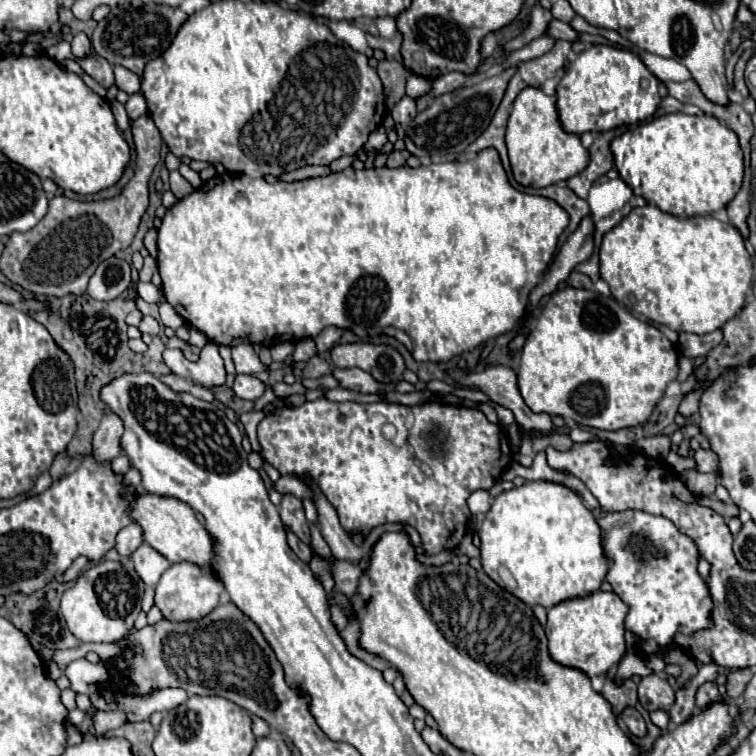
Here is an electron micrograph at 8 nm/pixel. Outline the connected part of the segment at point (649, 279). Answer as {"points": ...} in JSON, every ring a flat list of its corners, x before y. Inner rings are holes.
{"points":[[653,203,635,207,619,225,605,233,599,249,599,261,601,279,607,281,613,297,629,311,643,315,657,325,667,325,669,329,697,335,715,331,733,319,745,305,745,295,753,281,751,255,745,249,741,233,733,225,721,223,711,215,679,219,663,213]]}

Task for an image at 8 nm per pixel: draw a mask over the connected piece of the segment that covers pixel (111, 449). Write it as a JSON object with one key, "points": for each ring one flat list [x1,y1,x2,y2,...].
{"points":[[105,415,99,429,93,435,93,457,99,463,111,463,121,455,121,419,113,419,113,415]]}

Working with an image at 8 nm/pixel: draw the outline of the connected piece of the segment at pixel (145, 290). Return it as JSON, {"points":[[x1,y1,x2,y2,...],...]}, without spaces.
{"points":[[139,281,137,289,139,289,139,297,145,299,147,303,159,303,159,299,163,297,161,287,157,287,157,285,153,285,153,283,143,283,143,281]]}

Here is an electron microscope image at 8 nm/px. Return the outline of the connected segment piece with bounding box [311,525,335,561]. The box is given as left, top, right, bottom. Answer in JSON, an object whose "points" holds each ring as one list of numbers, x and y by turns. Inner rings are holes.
{"points":[[311,525,311,545,313,545,313,549,315,549,321,557,327,557,327,559,335,561,335,557,331,555,331,549,329,549,329,545,325,543,325,539,321,537,317,525]]}

